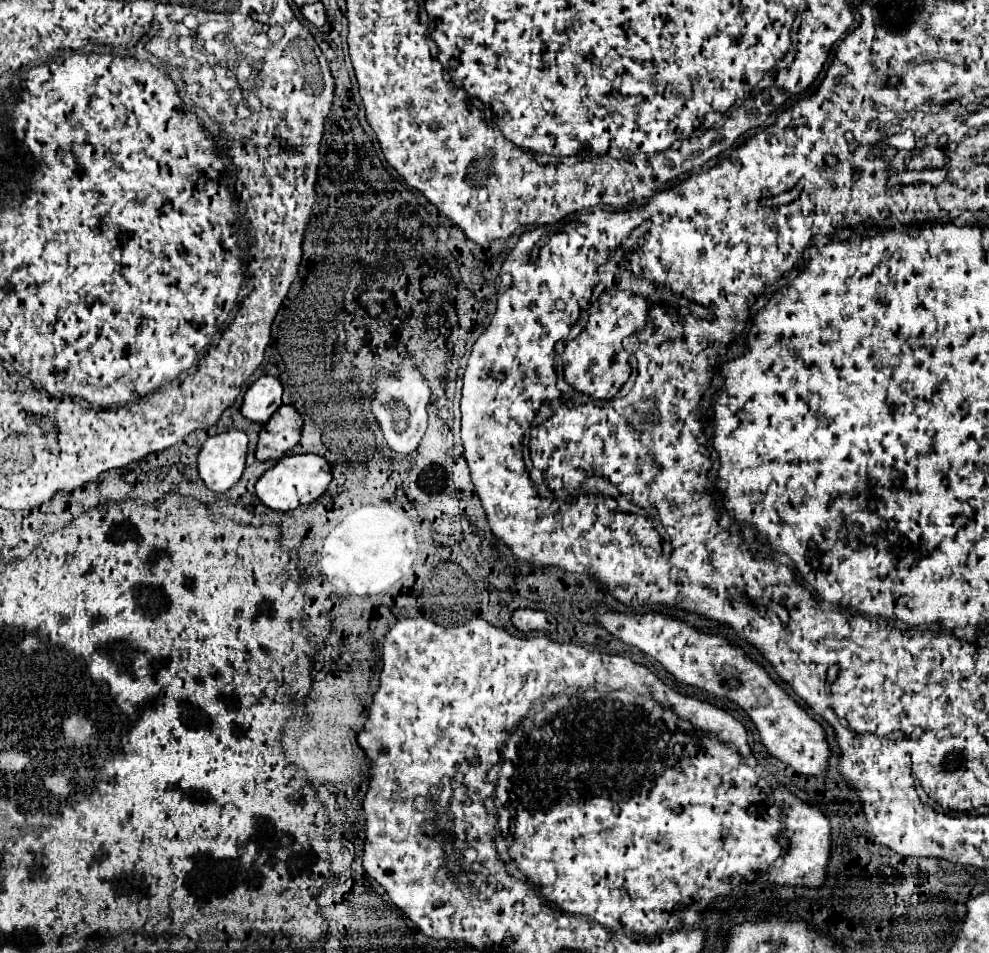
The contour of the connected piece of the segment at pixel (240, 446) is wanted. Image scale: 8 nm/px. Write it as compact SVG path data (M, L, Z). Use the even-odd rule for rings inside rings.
M228 430L204 442L198 454L198 472L212 492L226 492L240 480L246 448L248 438L242 430Z

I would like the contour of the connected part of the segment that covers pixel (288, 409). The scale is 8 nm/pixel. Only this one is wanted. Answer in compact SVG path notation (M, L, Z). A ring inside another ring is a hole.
M280 406L272 418L262 426L256 444L256 458L280 458L300 440L302 418L294 406Z

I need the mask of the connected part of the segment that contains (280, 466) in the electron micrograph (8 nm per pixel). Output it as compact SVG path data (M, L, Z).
M300 454L300 456L282 456L276 466L268 468L260 480L256 482L256 496L260 502L272 510L294 510L300 504L314 502L324 494L332 480L330 464L316 454Z

